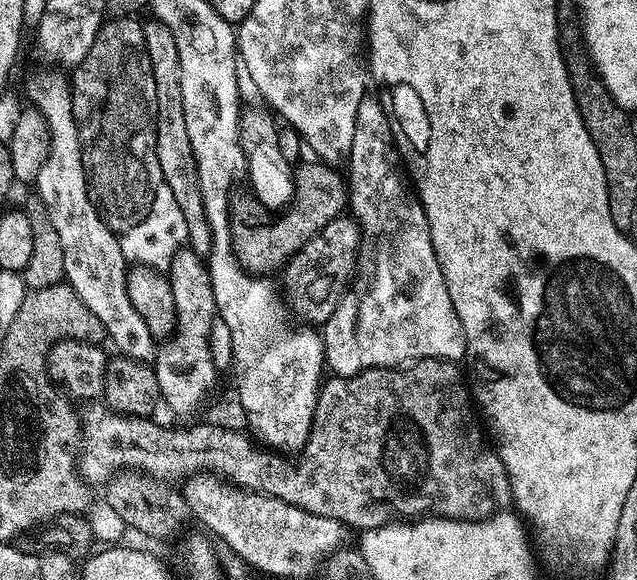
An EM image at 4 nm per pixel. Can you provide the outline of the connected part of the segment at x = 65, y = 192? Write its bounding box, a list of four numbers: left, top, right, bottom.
[29,74,155,364]

